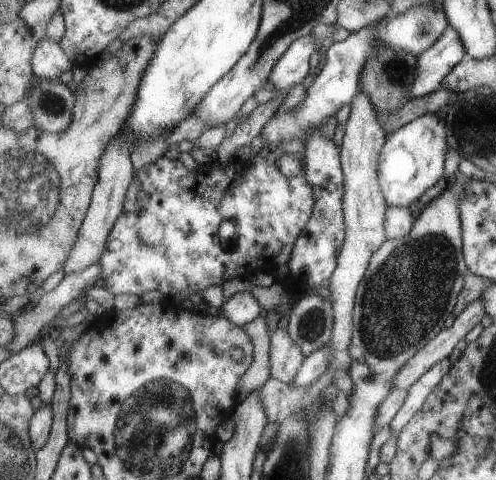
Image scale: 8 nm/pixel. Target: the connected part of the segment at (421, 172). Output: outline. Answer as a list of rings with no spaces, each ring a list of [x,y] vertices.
[[[436,113],[424,114],[398,129],[382,148],[379,176],[389,206],[410,206],[444,174],[446,154],[450,150],[449,125]]]

